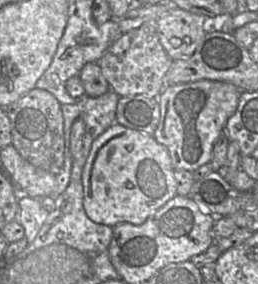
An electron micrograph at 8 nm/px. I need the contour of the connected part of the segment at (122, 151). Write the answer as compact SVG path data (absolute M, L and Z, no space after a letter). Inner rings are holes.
M114 123L94 140L82 171L85 213L93 222L110 227L120 223L141 225L177 195L174 172L170 154L164 145L148 134Z

